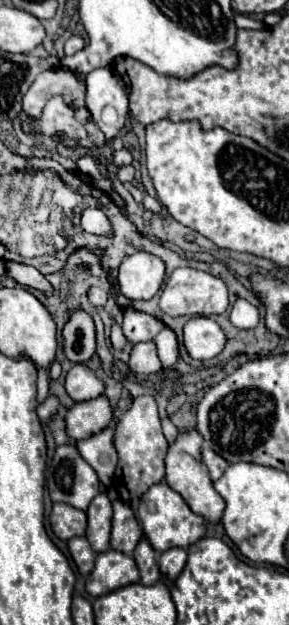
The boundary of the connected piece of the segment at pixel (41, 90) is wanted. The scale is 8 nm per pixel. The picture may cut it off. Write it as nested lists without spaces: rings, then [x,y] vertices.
[[[50,68],[40,72],[28,94],[24,96],[24,112],[32,118],[40,118],[46,102],[54,96],[62,96],[68,106],[84,106],[86,86],[74,72],[62,68]]]

